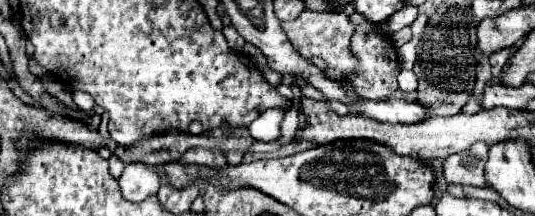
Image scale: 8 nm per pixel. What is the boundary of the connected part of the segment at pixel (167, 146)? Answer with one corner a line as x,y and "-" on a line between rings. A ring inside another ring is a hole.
157,135
157,139
143,139
143,143
135,143
131,147
117,145
113,139
105,143
105,147
111,149
113,155
117,155
125,165
127,163
147,163
153,167
163,167
167,161
179,159
179,135

